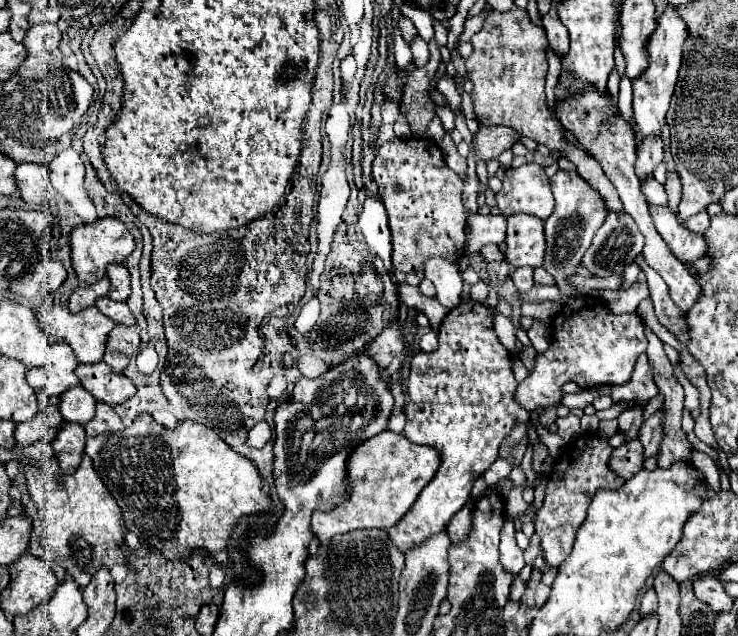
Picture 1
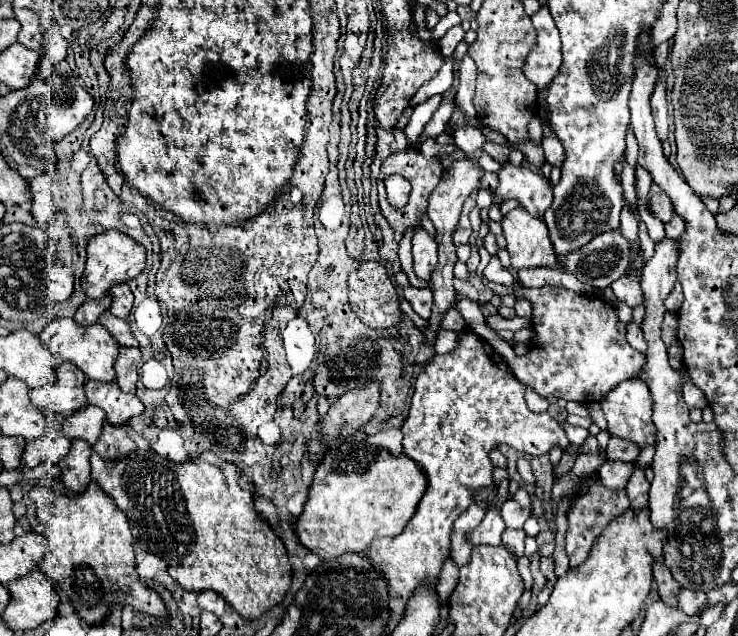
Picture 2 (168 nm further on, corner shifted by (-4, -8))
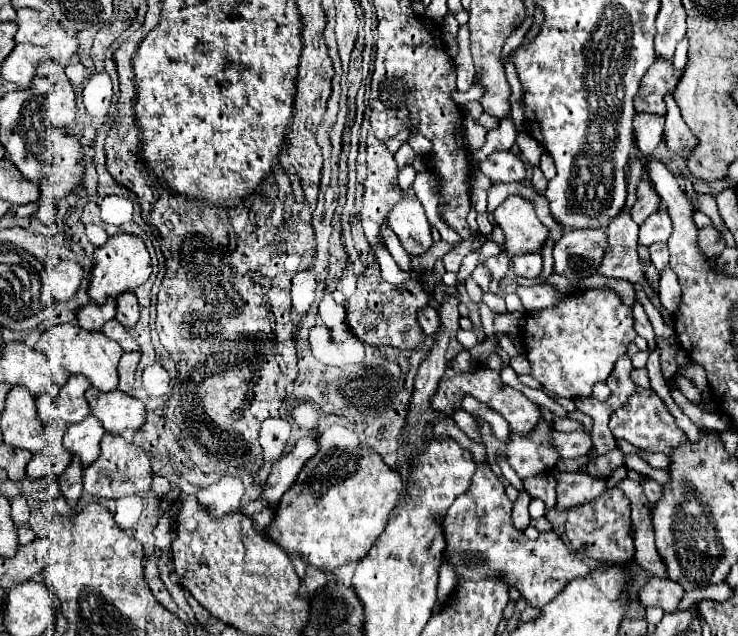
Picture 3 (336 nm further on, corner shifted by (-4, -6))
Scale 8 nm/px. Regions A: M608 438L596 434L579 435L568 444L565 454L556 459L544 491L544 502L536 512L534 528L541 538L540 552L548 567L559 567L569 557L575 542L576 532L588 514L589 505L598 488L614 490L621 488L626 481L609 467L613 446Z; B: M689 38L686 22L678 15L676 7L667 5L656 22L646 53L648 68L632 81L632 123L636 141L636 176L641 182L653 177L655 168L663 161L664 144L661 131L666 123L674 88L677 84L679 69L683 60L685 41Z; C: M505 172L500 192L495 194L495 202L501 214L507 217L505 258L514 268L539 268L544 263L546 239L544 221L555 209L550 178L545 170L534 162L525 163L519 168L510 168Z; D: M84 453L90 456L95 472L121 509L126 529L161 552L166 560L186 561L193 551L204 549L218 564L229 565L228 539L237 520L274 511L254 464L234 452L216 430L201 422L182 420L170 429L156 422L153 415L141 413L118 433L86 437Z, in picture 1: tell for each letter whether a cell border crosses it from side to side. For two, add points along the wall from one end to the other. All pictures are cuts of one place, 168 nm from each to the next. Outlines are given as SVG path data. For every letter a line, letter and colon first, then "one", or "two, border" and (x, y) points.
A: one
B: two, border (659, 135), (652, 134), (636, 147)
C: two, border (507, 217), (517, 213), (528, 213), (535, 215), (543, 221)
D: one

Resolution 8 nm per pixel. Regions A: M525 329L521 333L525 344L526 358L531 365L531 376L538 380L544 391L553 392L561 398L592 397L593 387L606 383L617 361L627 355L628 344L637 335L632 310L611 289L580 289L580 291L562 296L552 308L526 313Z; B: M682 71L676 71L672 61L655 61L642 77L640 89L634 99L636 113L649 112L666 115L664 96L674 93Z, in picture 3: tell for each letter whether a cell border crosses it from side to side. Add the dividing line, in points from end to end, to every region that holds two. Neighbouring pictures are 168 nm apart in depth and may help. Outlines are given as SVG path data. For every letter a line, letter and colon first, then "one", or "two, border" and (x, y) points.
A: one
B: one

